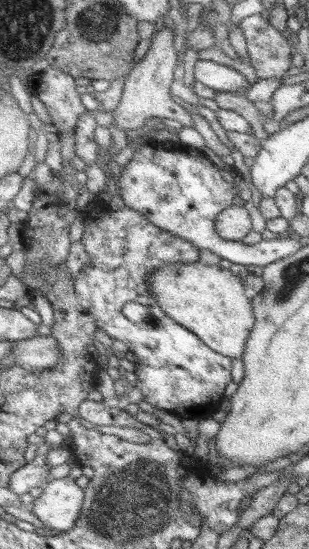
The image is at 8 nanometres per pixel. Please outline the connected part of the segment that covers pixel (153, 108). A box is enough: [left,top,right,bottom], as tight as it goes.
[112,26,193,132]

